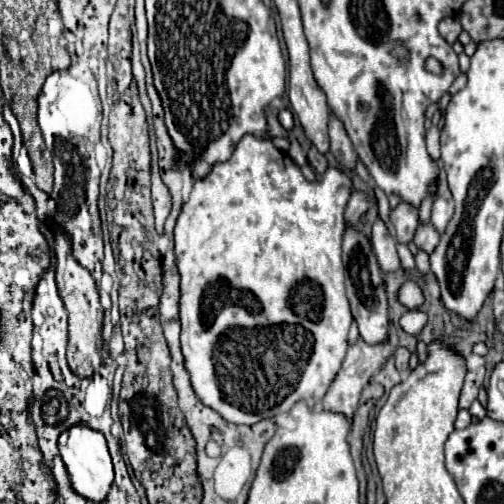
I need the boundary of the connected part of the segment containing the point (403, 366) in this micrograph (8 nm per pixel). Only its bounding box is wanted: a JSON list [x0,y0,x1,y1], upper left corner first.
[395,348,411,372]

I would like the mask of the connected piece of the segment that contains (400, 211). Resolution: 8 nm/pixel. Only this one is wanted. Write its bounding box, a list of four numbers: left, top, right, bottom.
[391,202,419,244]

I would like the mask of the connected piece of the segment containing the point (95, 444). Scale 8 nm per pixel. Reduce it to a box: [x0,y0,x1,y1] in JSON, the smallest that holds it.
[59,426,113,502]

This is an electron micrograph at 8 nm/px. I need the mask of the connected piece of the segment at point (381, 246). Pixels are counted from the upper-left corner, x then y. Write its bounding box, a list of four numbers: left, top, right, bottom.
[371,220,401,272]

